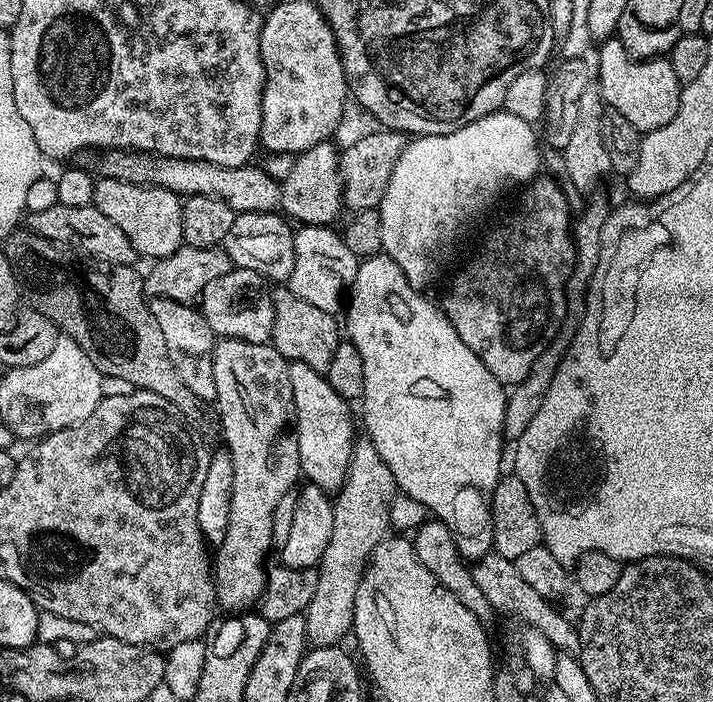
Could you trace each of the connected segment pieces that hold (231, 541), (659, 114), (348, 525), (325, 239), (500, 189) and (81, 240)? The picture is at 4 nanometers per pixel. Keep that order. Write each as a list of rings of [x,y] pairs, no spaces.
[[[220,338],[216,341],[216,349],[212,352],[212,361],[214,362],[214,390],[216,398],[214,401],[215,411],[218,413],[220,430],[223,443],[226,445],[226,451],[233,464],[234,488],[233,497],[230,499],[230,520],[226,526],[225,537],[215,549],[216,560],[214,556],[214,583],[216,585],[216,602],[225,613],[240,614],[257,603],[264,594],[266,563],[264,559],[268,556],[268,551],[274,548],[272,542],[272,527],[274,526],[274,506],[278,506],[278,501],[282,499],[282,494],[293,491],[297,487],[296,479],[301,479],[300,459],[298,458],[298,438],[296,437],[296,407],[294,406],[294,390],[290,390],[290,374],[288,373],[289,361],[284,359],[278,350],[273,348],[271,343],[255,344],[245,340],[230,340]]]
[[[619,38],[605,40],[599,45],[600,57],[594,60],[594,76],[607,107],[618,110],[642,134],[664,128],[678,114],[682,87],[674,66],[666,58],[638,60],[622,46]]]
[[[366,438],[357,439],[352,446],[344,485],[334,496],[334,530],[315,573],[314,596],[303,613],[308,643],[312,648],[339,645],[340,639],[352,632],[354,598],[368,568],[368,560],[374,554],[374,546],[389,535],[390,506],[397,493],[394,474],[390,474],[390,466],[382,462],[382,454],[374,450],[374,442]]]
[[[306,224],[294,232],[294,270],[290,270],[287,288],[302,302],[318,306],[318,310],[336,314],[345,307],[346,293],[351,289],[360,260],[346,246],[343,235],[335,227],[322,224]]]
[[[503,110],[486,114],[478,118],[478,122],[470,122],[453,132],[409,139],[394,166],[394,174],[390,174],[386,194],[378,209],[382,218],[383,255],[398,262],[412,288],[424,290],[435,278],[440,268],[440,255],[455,238],[456,231],[479,212],[486,211],[507,188],[515,184],[524,186],[537,179],[539,172],[536,171],[541,168],[542,144],[537,129],[530,122],[522,122],[522,118]]]
[[[55,204],[50,206],[50,210],[31,213],[27,217],[26,224],[31,231],[36,232],[42,238],[51,240],[53,244],[67,246],[77,253],[85,252],[86,255],[101,260],[101,262],[96,261],[101,265],[132,266],[137,263],[135,260],[138,260],[138,253],[134,250],[134,246],[130,246],[130,238],[126,238],[121,228],[116,223],[110,222],[110,218],[106,218],[106,214],[102,214],[102,210],[94,206]]]

